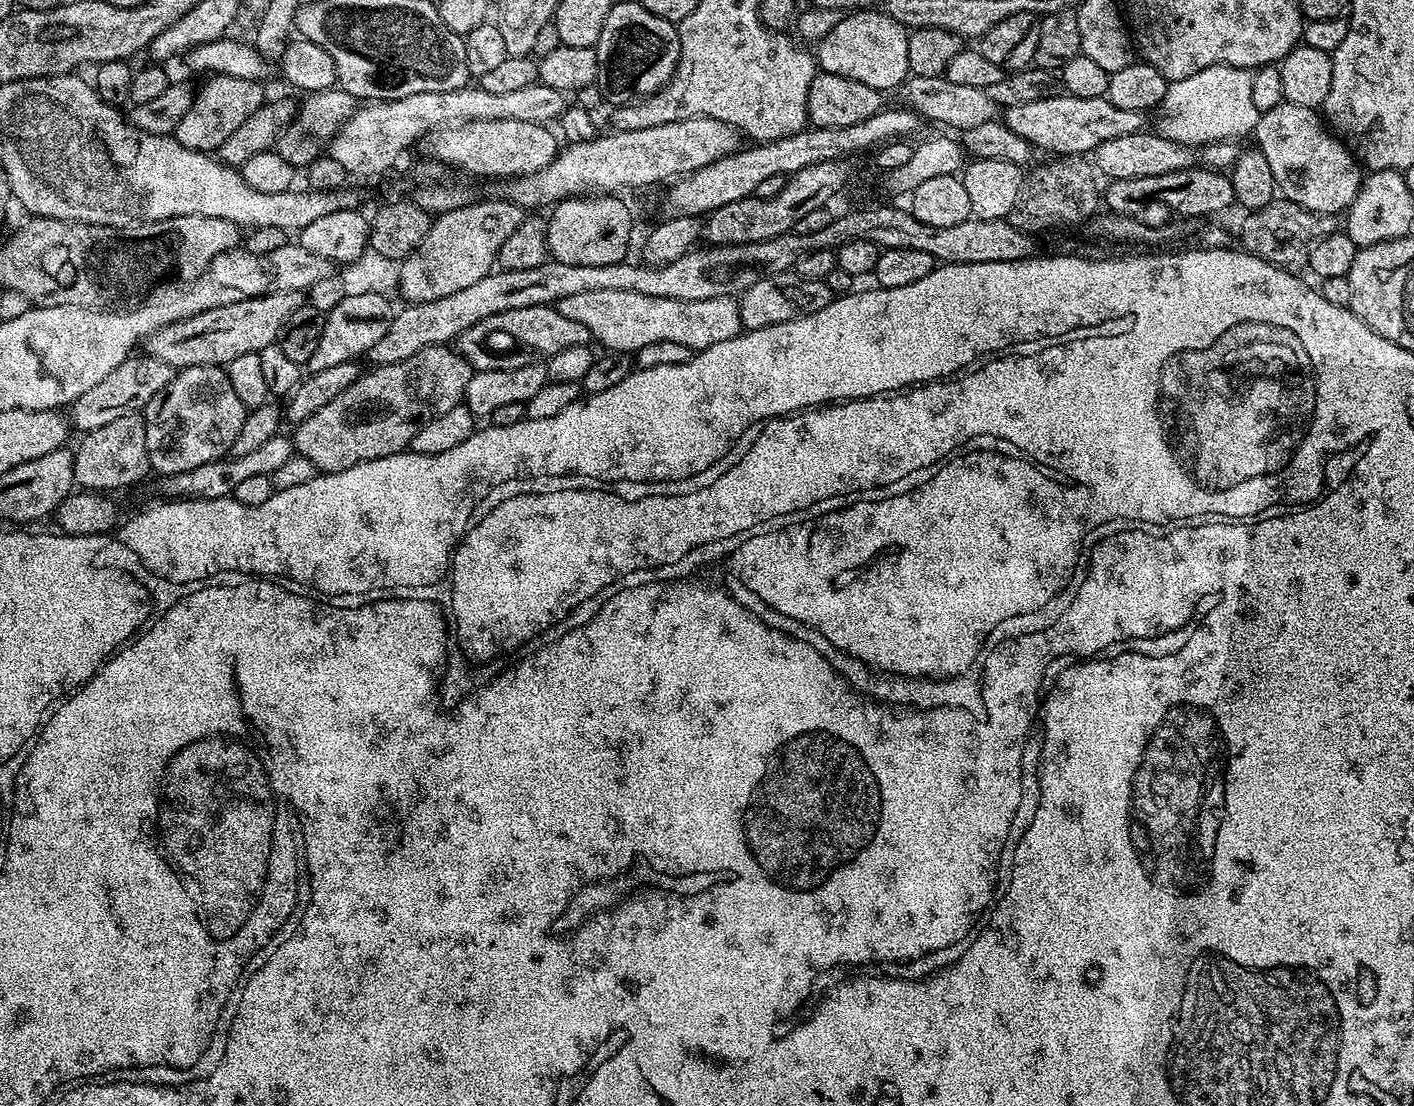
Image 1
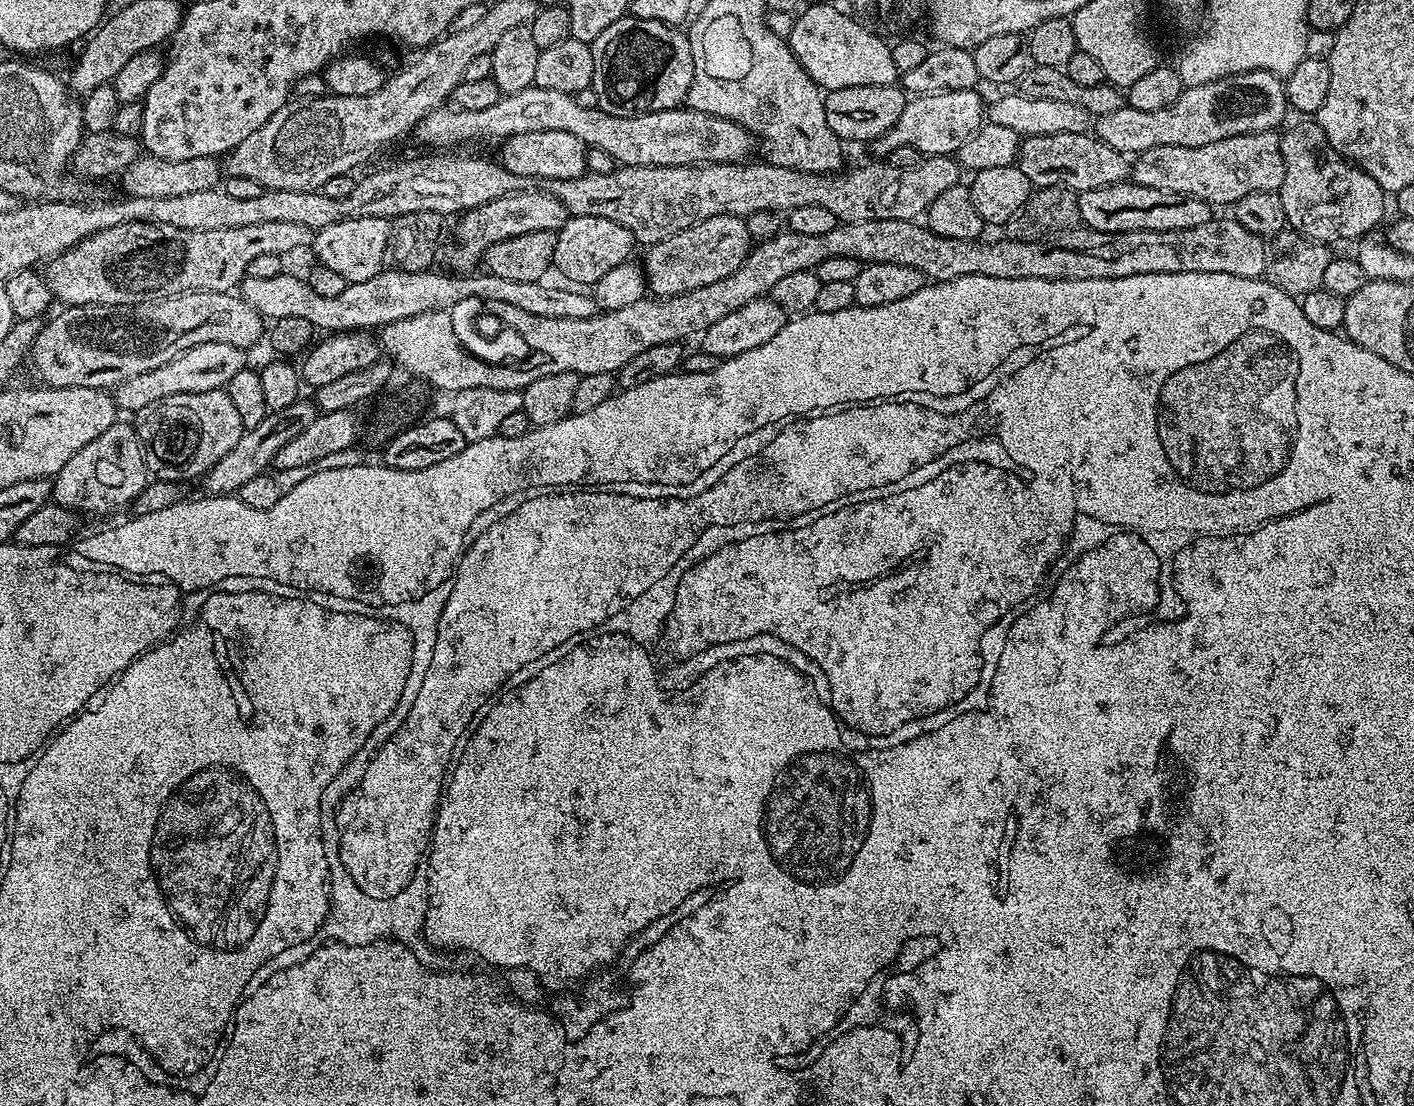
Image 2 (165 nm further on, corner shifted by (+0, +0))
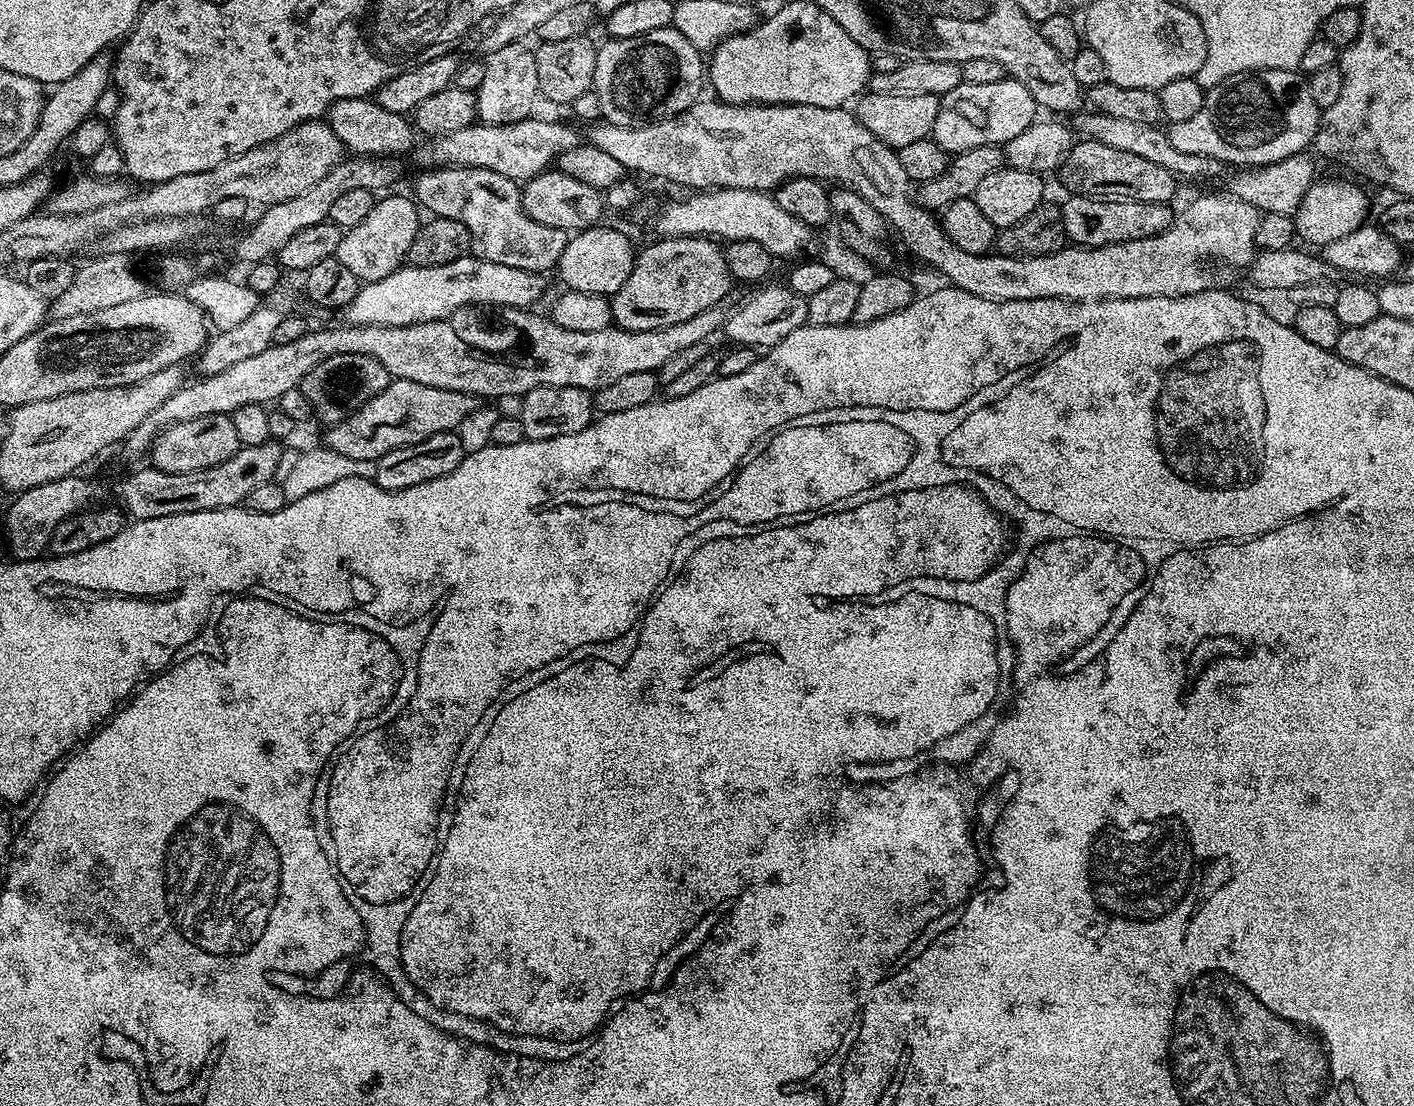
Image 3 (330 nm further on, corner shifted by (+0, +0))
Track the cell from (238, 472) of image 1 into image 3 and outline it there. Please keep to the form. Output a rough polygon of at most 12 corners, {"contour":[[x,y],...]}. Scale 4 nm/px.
{"contour":[[389,379],[323,447],[374,460],[454,432],[477,397]]}

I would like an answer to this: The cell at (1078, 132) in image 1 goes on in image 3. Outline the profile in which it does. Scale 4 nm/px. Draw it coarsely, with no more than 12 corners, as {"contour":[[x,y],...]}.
{"contour":[[1299,71],[1207,89],[1170,143],[1224,166],[1308,152],[1321,111]]}

